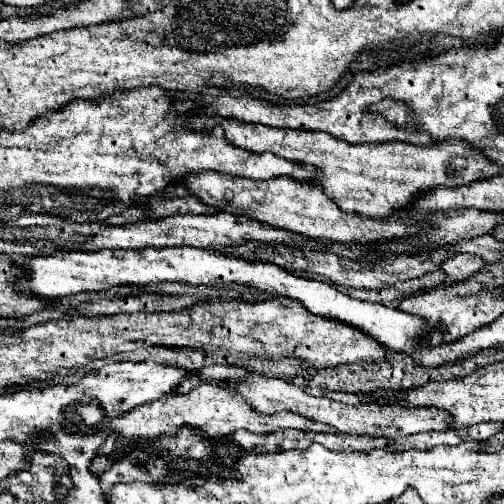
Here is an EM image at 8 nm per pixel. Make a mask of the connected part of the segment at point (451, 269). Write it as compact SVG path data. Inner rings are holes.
M458 253L456 257L448 259L446 263L442 263L442 271L446 271L446 275L452 281L464 281L470 275L482 271L482 267L486 265L486 261L478 255L470 255L470 253Z

